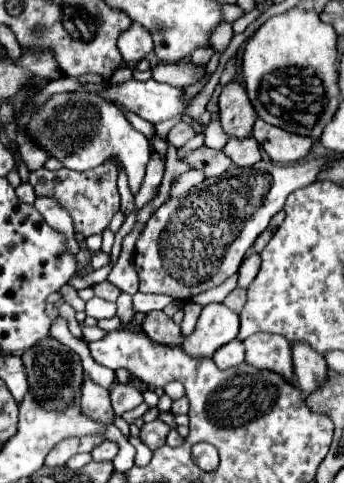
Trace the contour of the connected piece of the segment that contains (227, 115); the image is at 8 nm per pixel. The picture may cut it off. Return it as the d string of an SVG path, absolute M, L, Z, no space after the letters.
M229 82L219 96L219 112L223 132L231 138L251 138L253 122L257 118L247 92L241 84Z

